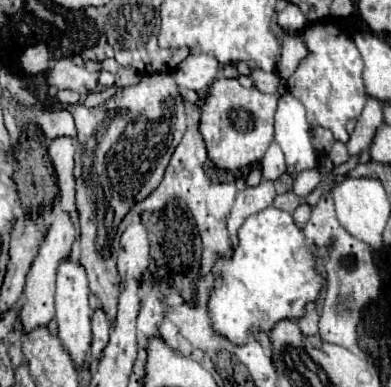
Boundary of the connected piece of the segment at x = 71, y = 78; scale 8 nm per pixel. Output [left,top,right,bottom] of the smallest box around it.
[48,59,98,95]

